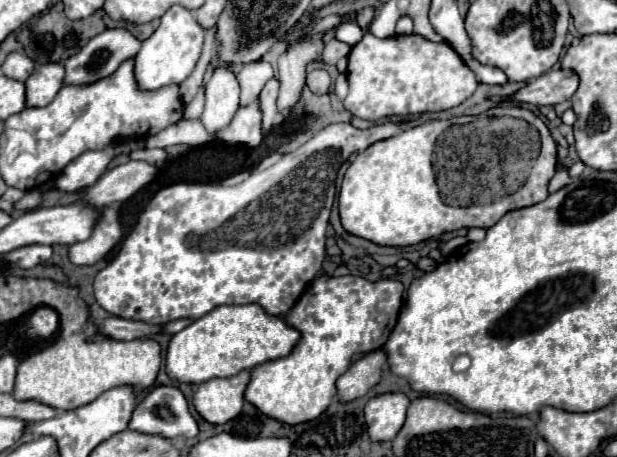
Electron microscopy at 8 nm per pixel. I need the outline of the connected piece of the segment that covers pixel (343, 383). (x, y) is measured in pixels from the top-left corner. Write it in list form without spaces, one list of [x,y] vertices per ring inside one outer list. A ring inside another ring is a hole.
[[[378,349],[374,353],[364,355],[358,359],[344,375],[336,381],[336,397],[340,403],[348,403],[352,399],[364,397],[382,377],[382,365],[384,365],[384,351]]]

